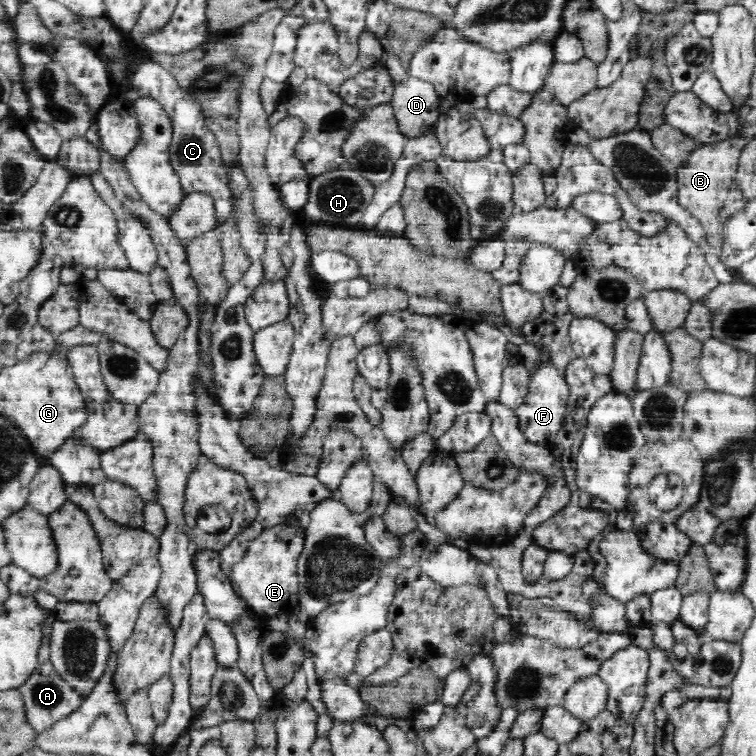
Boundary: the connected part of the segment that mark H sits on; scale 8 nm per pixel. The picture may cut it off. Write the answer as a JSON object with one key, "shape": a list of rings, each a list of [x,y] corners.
{"shape":[[[348,166],[310,177],[309,197],[302,211],[302,218],[309,221],[346,226],[363,224],[364,212],[371,203],[373,190],[370,180],[366,180],[361,173]]]}

